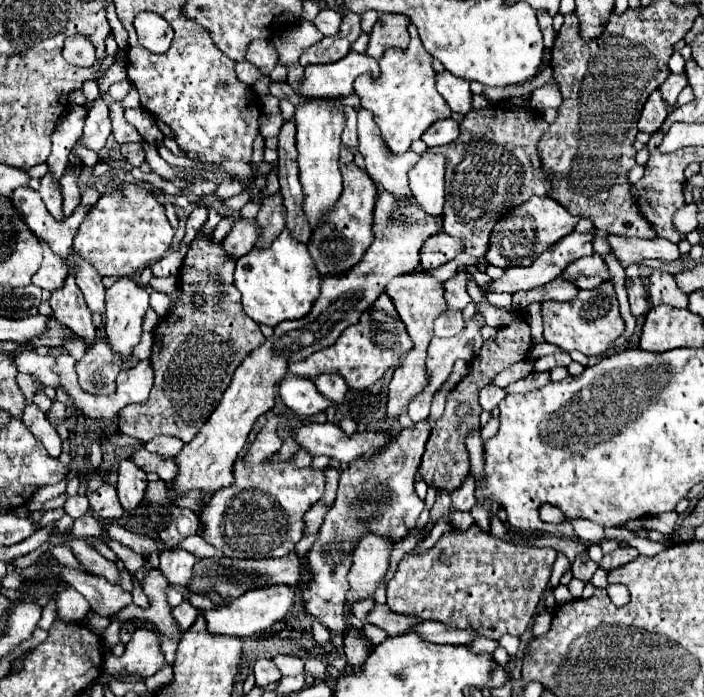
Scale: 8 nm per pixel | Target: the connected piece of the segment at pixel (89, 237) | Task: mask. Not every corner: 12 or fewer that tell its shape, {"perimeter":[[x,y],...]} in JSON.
{"perimeter":[[118,182],[74,238],[100,276],[166,256],[174,228],[150,190]]}

